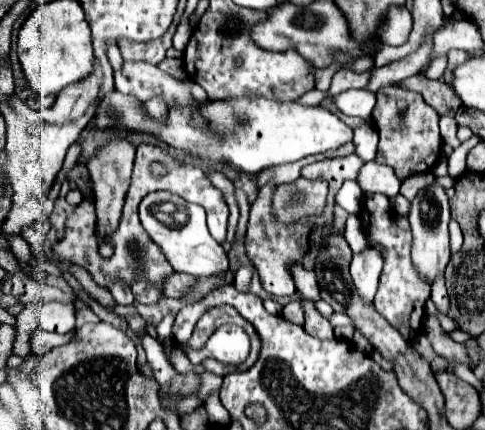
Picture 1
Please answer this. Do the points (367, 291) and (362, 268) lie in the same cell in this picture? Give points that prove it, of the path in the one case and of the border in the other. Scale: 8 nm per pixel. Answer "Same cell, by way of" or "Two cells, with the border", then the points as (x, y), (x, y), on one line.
Same cell, by way of (366, 280)

